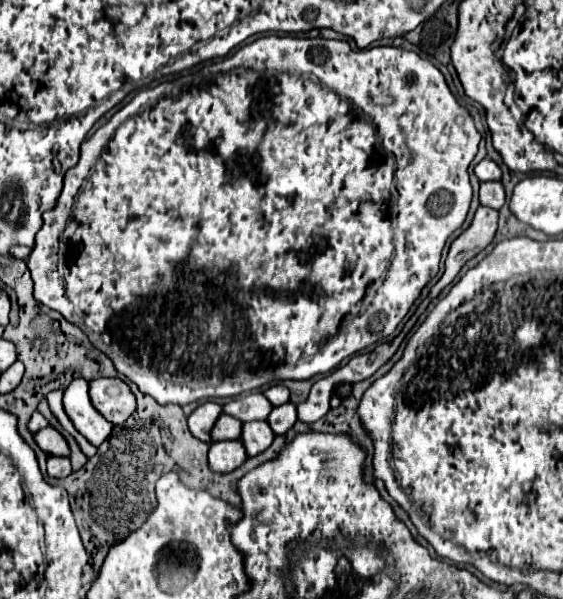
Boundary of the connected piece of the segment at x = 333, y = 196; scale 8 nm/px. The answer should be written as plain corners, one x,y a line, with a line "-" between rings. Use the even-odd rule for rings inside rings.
262,36
244,45
244,49
238,49
232,57
208,63
194,73
178,77
176,81
166,81
154,89
140,91
130,103
118,109
104,127
82,143
78,165
66,171
58,203
42,215
44,223
34,239
34,251
28,259
28,269
34,281
34,297
42,305
62,313
70,323
78,325
88,335
90,343
112,359
118,373
126,375
142,393
154,397
162,405
188,405
206,397
236,397
258,389
272,379
306,381
314,375
328,373
340,365
342,359
352,357
388,337
410,311
424,285
438,273
442,247
446,239
462,227
470,209
472,187
468,181
468,165
478,153
478,143
480,133
474,127
472,115
454,99
444,75
430,61
412,51
396,47
368,47
352,51
346,41
338,39
-
248,159
276,161
266,161
260,169
246,167
244,177
234,175
234,167
248,165
-
392,183
399,193
396,217
392,217
390,201
-
212,267
220,269
220,277
226,277
224,285
218,285
218,279
212,281

